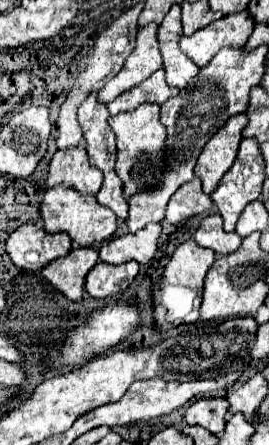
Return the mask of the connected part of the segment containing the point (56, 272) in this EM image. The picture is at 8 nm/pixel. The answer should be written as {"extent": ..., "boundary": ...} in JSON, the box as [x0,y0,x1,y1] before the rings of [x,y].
{"extent":[41,247,99,301],"boundary":[[[93,247],[71,249],[69,255],[57,257],[49,265],[45,265],[41,275],[65,297],[69,297],[71,301],[79,301],[83,295],[85,277],[95,267],[97,261],[99,255]]]}

